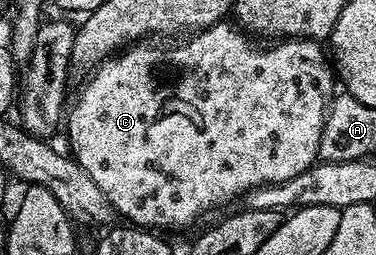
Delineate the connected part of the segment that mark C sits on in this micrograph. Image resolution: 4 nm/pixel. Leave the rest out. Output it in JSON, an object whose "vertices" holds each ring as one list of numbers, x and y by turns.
{"vertices":[[222,19,216,25,209,25,206,29,194,32,188,39,178,40,181,41,178,45,169,45,166,49,161,43,134,43,128,46,124,51,96,66,92,70,93,78,82,87,81,94,74,101,72,98,68,106,63,129,69,132,72,156,77,164,83,167,83,171,87,171,91,179,95,179,95,187,103,191,114,214,118,218,126,217,130,226,150,231,181,229,184,225,191,224,196,217,203,216,208,209,225,205,236,197,244,198,261,185,278,185,287,179,295,179,295,175,307,171,318,160,320,133,326,110,330,106,331,94,334,92,333,81,335,85,335,69,326,50,324,53,318,42,308,39,281,39,276,43,258,43,236,24,228,25,227,22,228,20]]}

